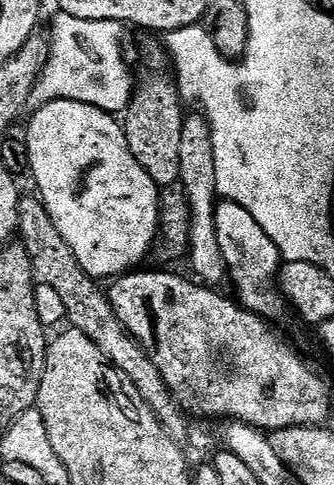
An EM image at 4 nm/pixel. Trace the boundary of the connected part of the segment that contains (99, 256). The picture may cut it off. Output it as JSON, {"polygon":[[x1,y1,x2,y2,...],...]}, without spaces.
{"polygon":[[53,100,50,104,38,107,36,111,37,113,34,114,33,121,29,124,29,133,24,133,23,139,29,151,31,180,37,183,36,195,41,203,45,205,47,214,51,214,51,222,55,222,55,226,59,226,59,234,63,234,63,238,67,238,67,246,71,246,75,258,79,258,79,266,83,266,85,273,93,277,94,280,105,282,110,278,124,276,125,273,134,271,140,265,137,263,149,251,150,255,158,243,161,193,155,181,152,180,151,175,147,174,147,170,143,170,139,162,135,160,135,155,131,152,131,146,128,145,125,137,125,129,119,123,118,117,99,110,90,104,75,102,74,100]]}

